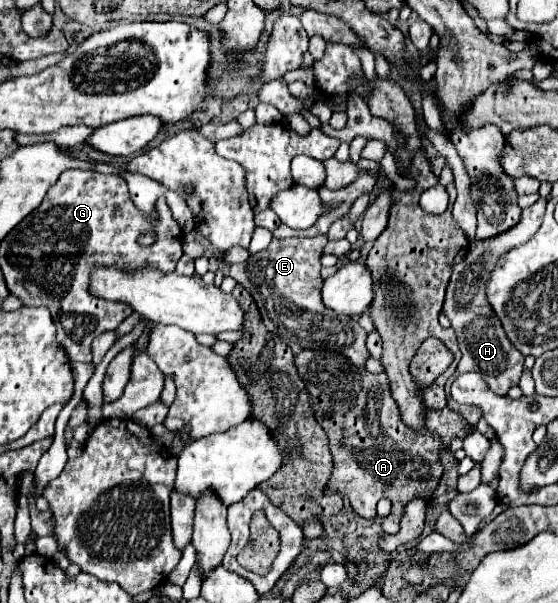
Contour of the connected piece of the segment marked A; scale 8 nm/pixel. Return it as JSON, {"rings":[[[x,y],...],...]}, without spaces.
{"rings":[[[304,349],[294,357],[296,369],[300,377],[306,383],[308,395],[310,395],[310,407],[316,415],[316,421],[322,425],[330,439],[330,453],[332,453],[332,475],[326,483],[326,489],[332,489],[344,497],[348,497],[350,507],[356,515],[362,519],[374,519],[376,515],[376,503],[382,497],[388,497],[392,501],[392,513],[384,519],[384,533],[398,533],[400,531],[400,519],[404,517],[404,507],[412,499],[424,499],[426,503],[432,503],[434,491],[440,483],[440,477],[444,473],[444,467],[440,463],[440,451],[450,451],[452,439],[464,439],[464,427],[468,421],[448,407],[440,411],[428,411],[428,431],[412,431],[402,419],[400,409],[396,407],[392,395],[390,395],[390,383],[384,373],[370,373],[364,367],[356,367],[350,363],[348,357],[334,351],[312,351]]]}

